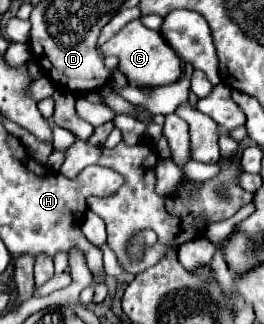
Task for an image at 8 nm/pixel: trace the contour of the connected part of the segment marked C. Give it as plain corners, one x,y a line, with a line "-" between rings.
140,19
130,21
120,33
100,47
102,55
116,55
118,69
126,75
132,87
162,87
176,83
182,77
182,61
172,51
172,47
162,39
160,31
152,31
140,23

